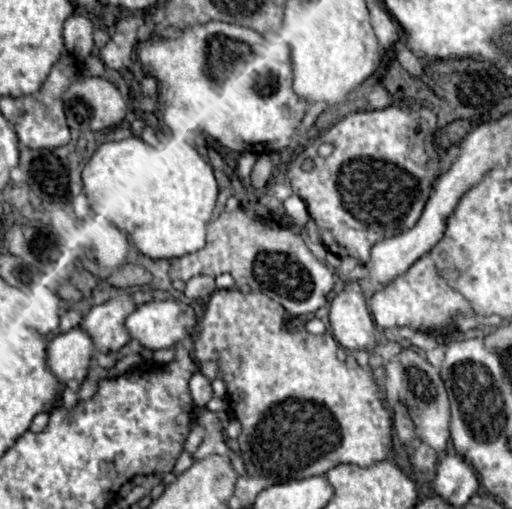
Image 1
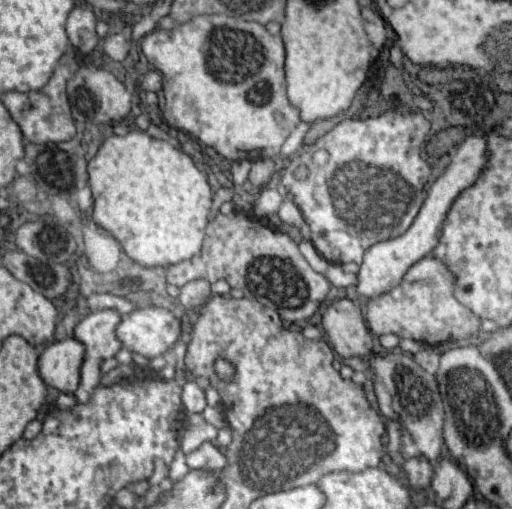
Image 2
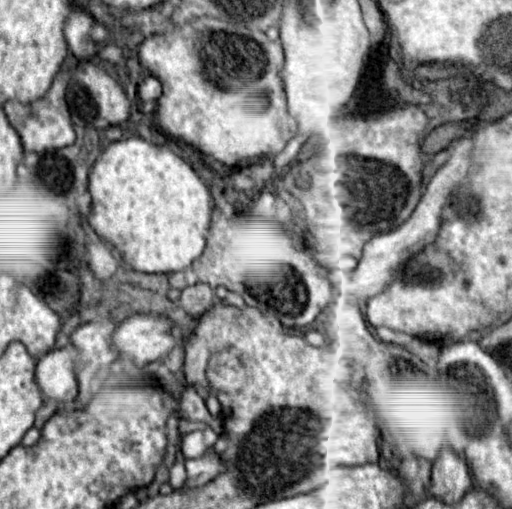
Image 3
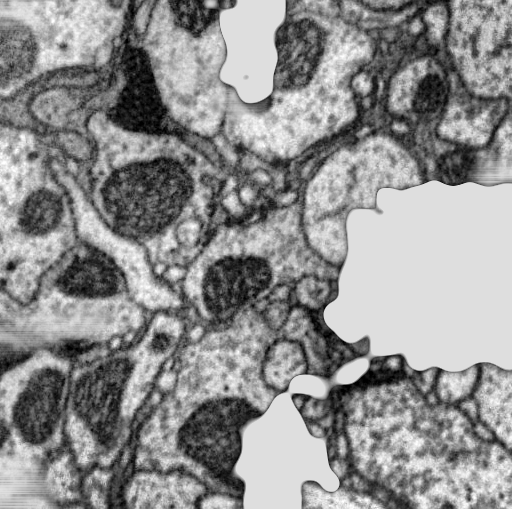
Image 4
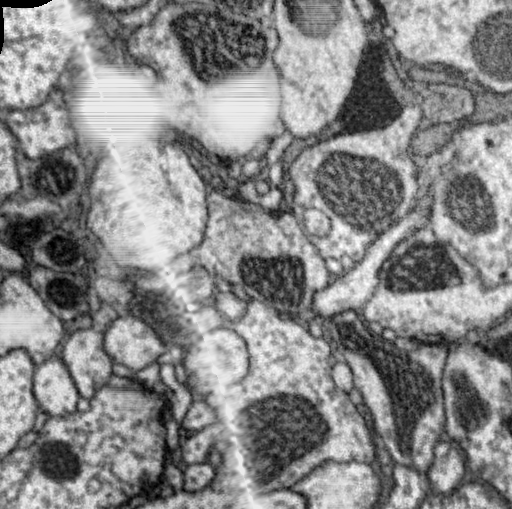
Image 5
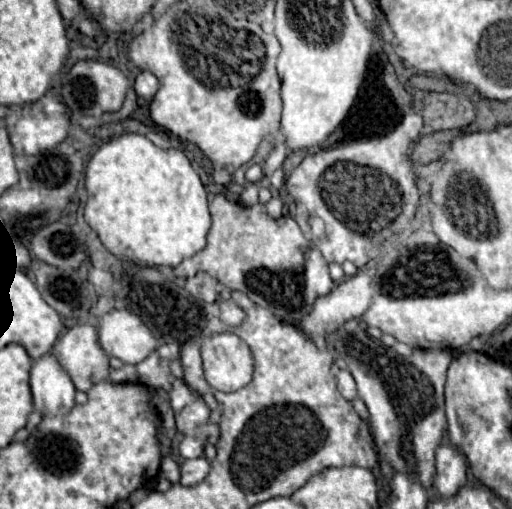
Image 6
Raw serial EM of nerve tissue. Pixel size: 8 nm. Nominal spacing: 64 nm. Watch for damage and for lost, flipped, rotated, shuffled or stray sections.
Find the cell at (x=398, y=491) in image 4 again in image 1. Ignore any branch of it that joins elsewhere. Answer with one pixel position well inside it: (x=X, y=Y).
(x=138, y=424)

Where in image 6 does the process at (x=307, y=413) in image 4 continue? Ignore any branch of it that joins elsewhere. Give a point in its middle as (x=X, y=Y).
(x=189, y=421)

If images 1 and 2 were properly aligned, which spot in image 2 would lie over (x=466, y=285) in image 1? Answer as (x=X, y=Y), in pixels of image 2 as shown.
(x=460, y=292)

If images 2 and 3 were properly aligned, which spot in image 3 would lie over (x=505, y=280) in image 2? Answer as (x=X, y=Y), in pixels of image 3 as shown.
(x=505, y=274)

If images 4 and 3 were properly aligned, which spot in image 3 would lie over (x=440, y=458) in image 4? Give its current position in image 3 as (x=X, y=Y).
(x=71, y=464)

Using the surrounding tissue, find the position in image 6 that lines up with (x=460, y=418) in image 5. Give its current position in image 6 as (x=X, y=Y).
(x=462, y=425)

